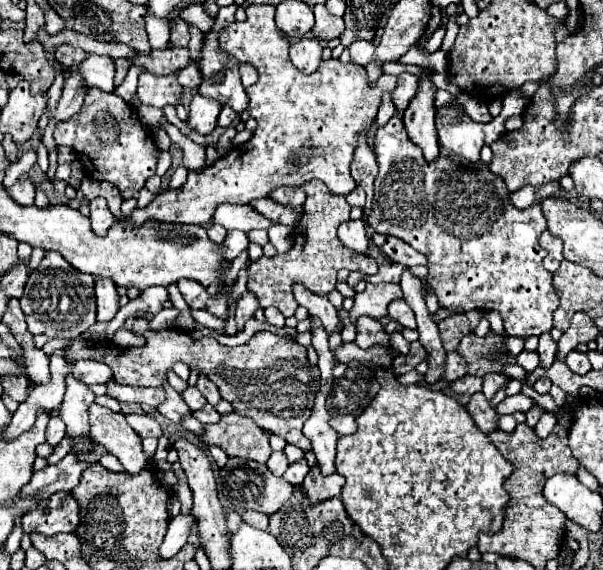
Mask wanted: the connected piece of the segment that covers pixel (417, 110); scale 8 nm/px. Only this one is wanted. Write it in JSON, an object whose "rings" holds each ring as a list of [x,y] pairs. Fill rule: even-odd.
{"rings":[[[420,79],[420,89],[416,97],[410,101],[406,113],[402,115],[406,133],[414,145],[422,149],[426,155],[426,161],[434,161],[440,155],[440,145],[436,139],[436,127],[434,127],[434,91],[436,87],[430,83],[430,79]]]}

